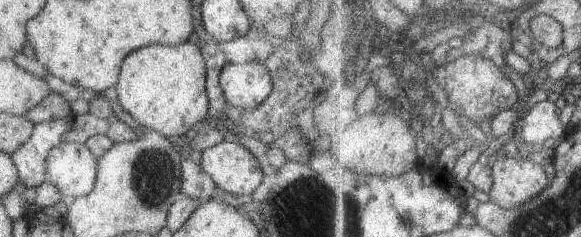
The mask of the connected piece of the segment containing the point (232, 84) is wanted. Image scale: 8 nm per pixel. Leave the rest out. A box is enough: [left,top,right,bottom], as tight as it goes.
[218,60,272,108]

